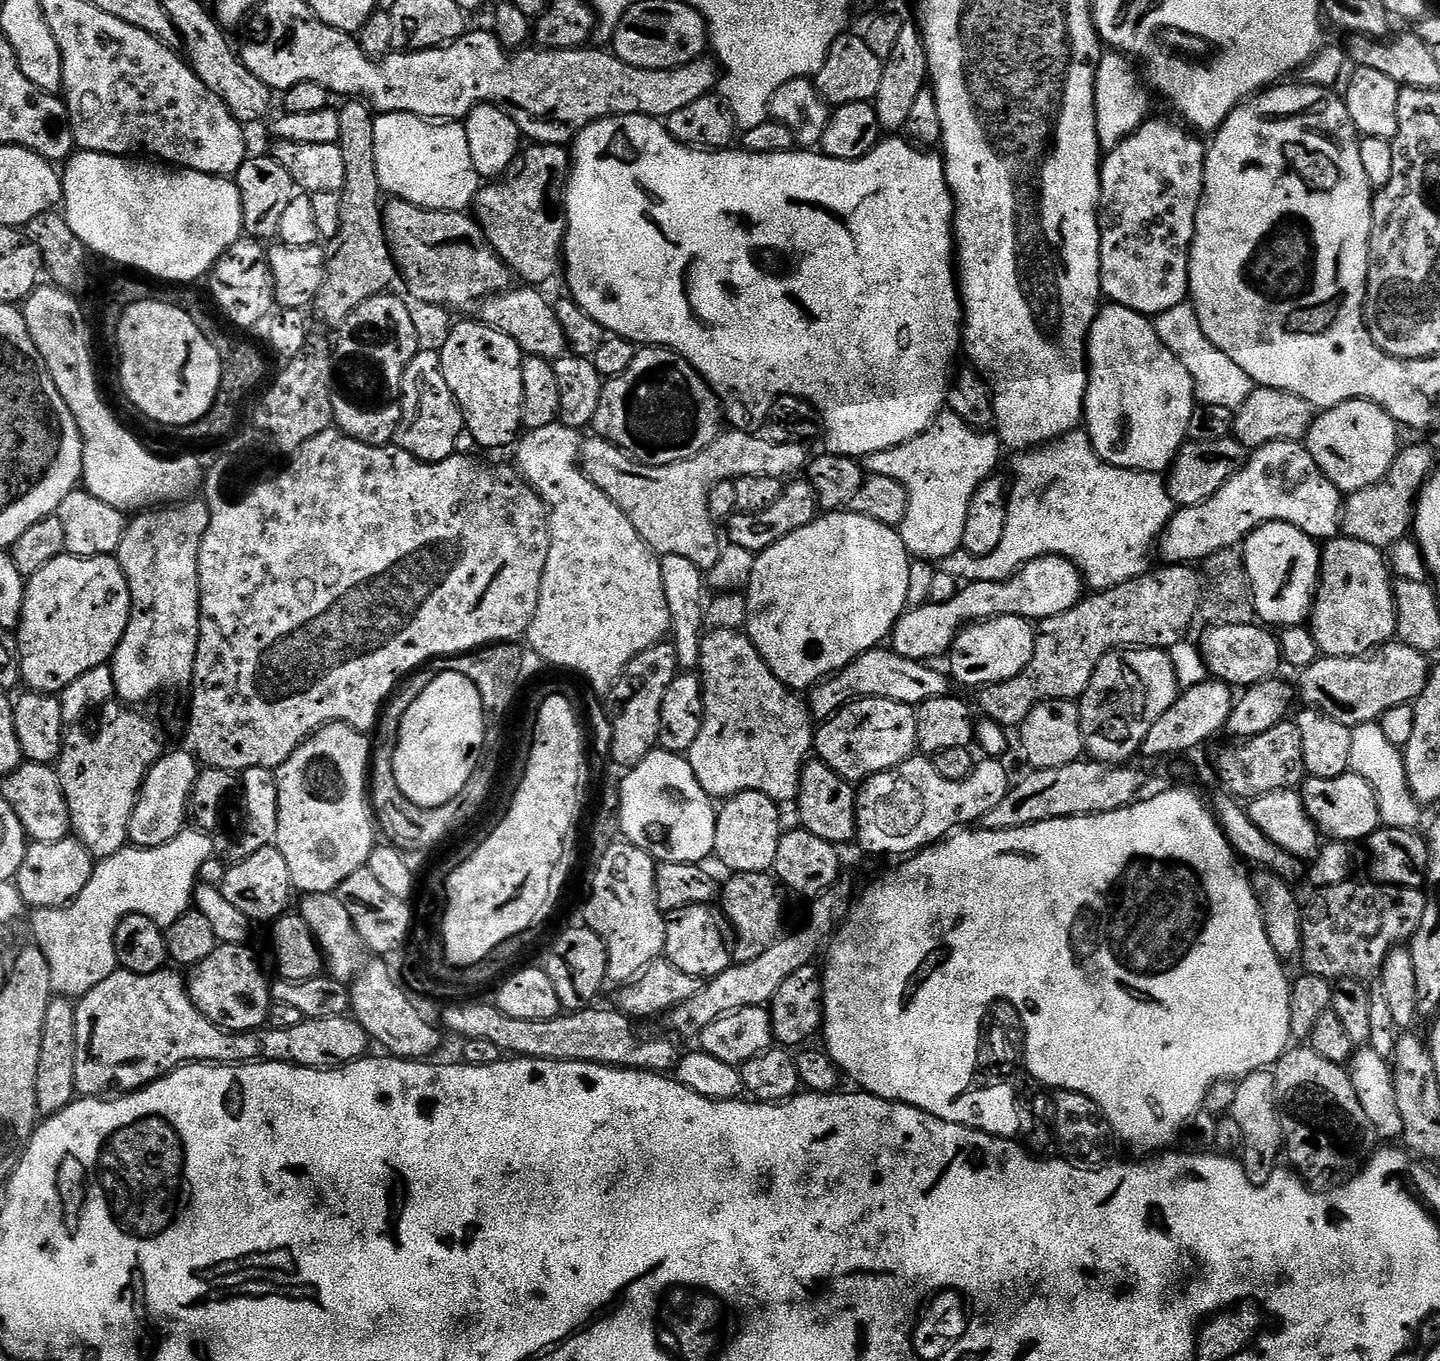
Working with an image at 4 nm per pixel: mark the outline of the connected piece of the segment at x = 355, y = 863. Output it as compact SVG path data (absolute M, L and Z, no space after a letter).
M327 724L311 738L303 740L283 766L275 769L278 830L274 846L282 858L286 858L286 866L290 866L292 887L297 893L309 896L335 893L350 874L367 865L372 849L377 847L376 824L372 821L374 805L370 799L370 761L373 757L368 739L365 733L348 724Z

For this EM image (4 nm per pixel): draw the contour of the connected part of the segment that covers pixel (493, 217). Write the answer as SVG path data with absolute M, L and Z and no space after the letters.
M533 143L532 149L525 151L522 156L522 164L524 160L524 169L521 170L517 176L509 175L507 178L501 179L499 182L488 182L481 187L480 191L476 193L474 201L474 219L479 224L480 229L483 230L484 236L490 242L490 246L494 246L494 250L504 259L504 263L508 265L509 269L517 277L520 276L525 285L528 286L544 286L547 280L552 280L556 276L556 271L561 271L562 257L566 252L566 233L568 230L568 222L566 219L566 209L564 207L564 194L568 191L568 177L572 170L572 158L569 149L562 144L538 144Z

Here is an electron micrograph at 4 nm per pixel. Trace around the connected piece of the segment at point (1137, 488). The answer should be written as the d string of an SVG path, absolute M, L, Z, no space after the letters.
M1084 430L1067 432L1067 434L1060 437L1059 440L1053 440L1052 443L1043 445L1035 450L1025 451L1021 456L1024 457L1022 457L1021 460L1018 461L1016 464L1016 477L1013 478L1012 484L1010 480L1010 487L1007 489L1006 492L1006 495L1008 497L1008 513L1006 514L1006 530L1002 530L1002 542L988 556L971 556L969 552L963 550L955 552L953 556L942 562L943 572L945 572L946 574L950 574L958 582L967 582L970 584L973 584L974 582L1003 582L1004 580L1011 579L1011 577L1016 575L1016 573L1019 572L1020 569L1024 567L1024 565L1031 563L1032 560L1038 560L1043 556L1061 556L1062 558L1068 560L1071 564L1075 564L1076 567L1080 569L1080 574L1084 577L1085 585L1087 585L1087 587L1091 589L1093 593L1105 592L1106 590L1110 590L1111 588L1114 588L1116 586L1122 586L1123 584L1126 584L1131 580L1137 580L1140 576L1148 575L1150 569L1153 567L1152 552L1154 556L1154 549L1157 547L1160 537L1164 535L1164 530L1168 527L1168 524L1170 523L1170 521L1172 521L1172 517L1174 515L1174 505L1172 503L1172 499L1170 498L1170 494L1168 493L1168 485L1163 475L1157 474L1155 472L1135 472L1134 470L1126 470L1125 468L1119 468L1118 466L1114 466L1113 464L1107 464L1106 461L1101 458L1099 454L1096 453L1096 451L1094 450L1094 446L1092 445L1092 439L1089 438L1087 431Z

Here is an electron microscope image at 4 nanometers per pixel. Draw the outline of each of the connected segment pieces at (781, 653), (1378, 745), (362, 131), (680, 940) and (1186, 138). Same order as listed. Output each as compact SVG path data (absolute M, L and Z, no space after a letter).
M851 510L821 514L810 526L802 526L802 530L794 530L794 534L782 538L782 542L770 546L755 557L752 578L746 589L748 601L746 635L754 642L758 654L762 654L766 666L770 666L772 673L784 685L793 690L801 690L800 688L811 690L820 683L822 678L840 672L852 660L866 654L871 648L883 645L889 639L892 629L896 627L896 623L899 622L901 616L909 607L911 565L912 560L897 529L886 526L882 522L874 522L870 518L860 516Z
M1379 723L1364 724L1361 728L1352 729L1350 768L1362 778L1366 778L1366 782L1370 782L1380 807L1381 825L1409 830L1417 827L1416 823L1420 820L1422 808L1412 796L1412 791L1408 786L1405 757L1401 749L1386 742L1386 734L1382 734Z
M352 98L340 113L340 149L346 165L346 182L341 190L342 226L334 247L327 257L327 276L314 301L314 308L328 324L339 326L358 306L375 296L385 295L392 283L397 283L398 269L388 245L384 228L382 185L378 178L378 162L374 158L374 124L376 116L365 101Z
M715 903L699 904L667 913L666 942L662 956L678 966L682 974L690 974L701 982L712 980L731 968L734 963L734 933L731 922L724 916L723 907Z
M1155 118L1145 120L1133 136L1129 136L1116 149L1107 153L1100 165L1100 212L1102 213L1100 218L1100 291L1111 303L1121 304L1149 318L1161 316L1166 310L1174 310L1174 306L1183 304L1189 299L1192 239L1196 233L1196 215L1200 209L1200 200L1204 196L1205 141L1200 141L1203 139L1195 131L1185 127L1183 123L1172 120L1155 120Z

